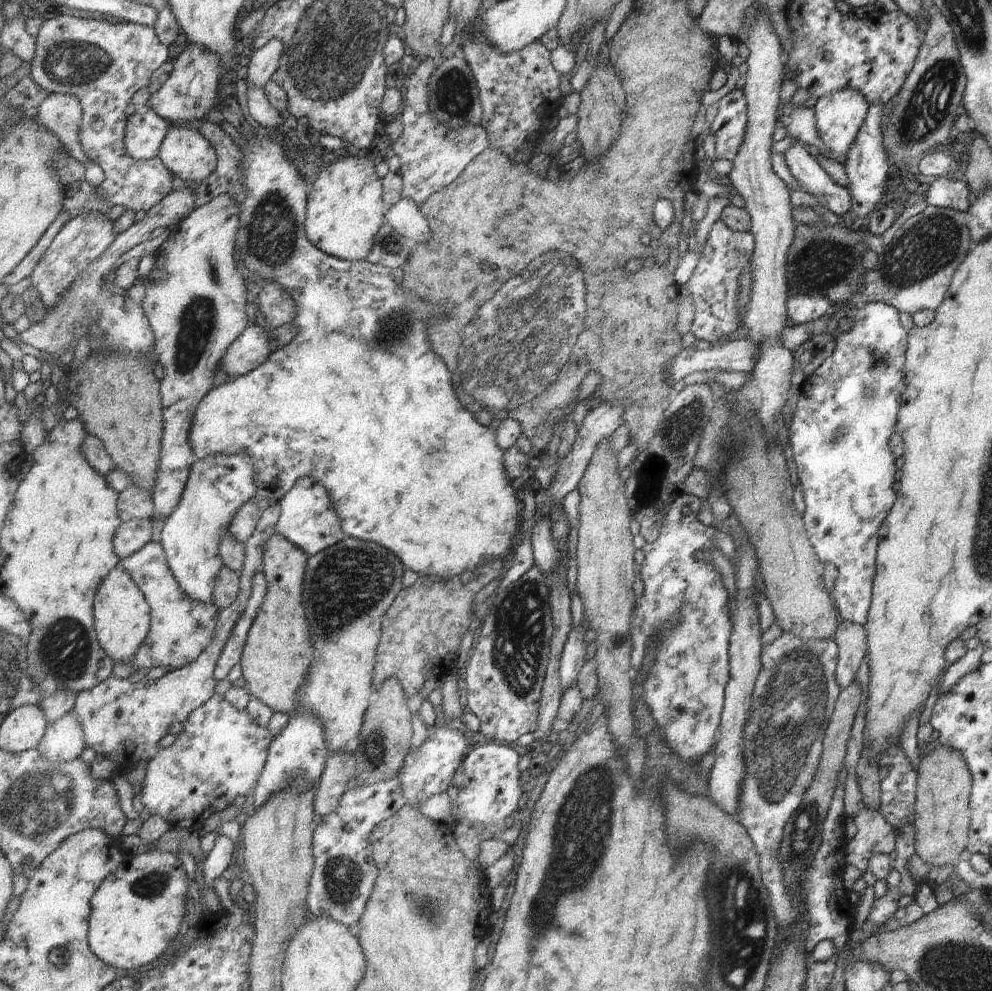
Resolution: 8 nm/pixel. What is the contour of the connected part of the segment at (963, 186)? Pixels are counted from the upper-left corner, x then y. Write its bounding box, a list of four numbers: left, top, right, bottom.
[927,177,971,213]

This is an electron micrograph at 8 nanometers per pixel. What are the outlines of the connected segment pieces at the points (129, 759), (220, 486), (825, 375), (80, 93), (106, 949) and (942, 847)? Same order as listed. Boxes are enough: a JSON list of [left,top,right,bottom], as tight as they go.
[[74,504,282,774],[162,452,259,604],[788,303,908,626],[32,13,176,214],[90,850,190,974],[915,746,972,868]]

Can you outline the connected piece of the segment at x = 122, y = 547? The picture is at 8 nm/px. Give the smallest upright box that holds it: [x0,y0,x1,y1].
[115,519,154,559]

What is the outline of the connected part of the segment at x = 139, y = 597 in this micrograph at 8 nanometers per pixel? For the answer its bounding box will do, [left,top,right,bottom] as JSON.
[95,564,153,664]

